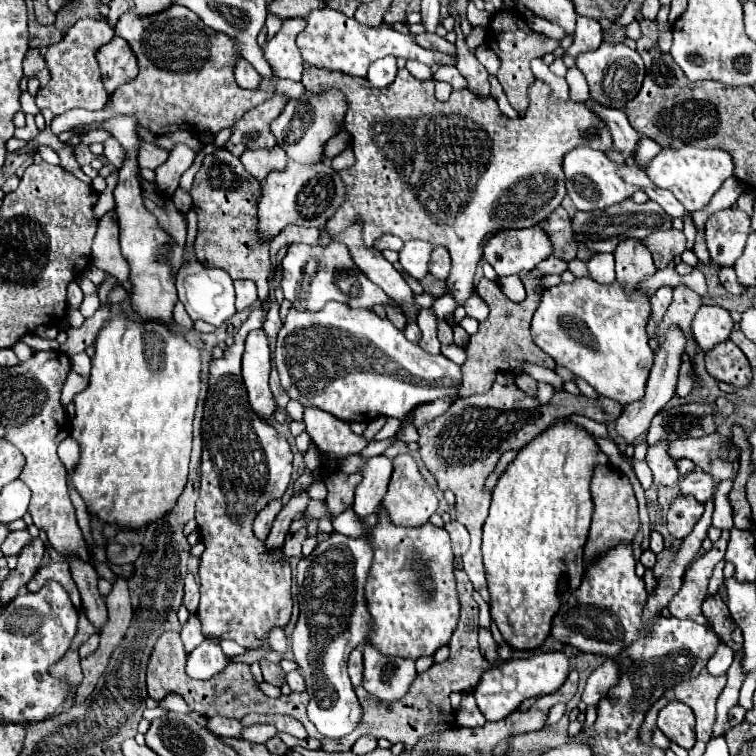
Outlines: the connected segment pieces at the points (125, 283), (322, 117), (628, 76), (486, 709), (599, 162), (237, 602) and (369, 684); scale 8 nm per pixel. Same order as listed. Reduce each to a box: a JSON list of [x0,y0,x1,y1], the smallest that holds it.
[[91,211,129,289],[271,89,347,163],[577,43,645,109],[473,647,575,721],[563,147,691,219],[195,303,293,651],[363,643,415,701]]

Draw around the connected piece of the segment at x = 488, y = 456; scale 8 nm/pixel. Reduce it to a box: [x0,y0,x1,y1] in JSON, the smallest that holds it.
[417,383,623,601]

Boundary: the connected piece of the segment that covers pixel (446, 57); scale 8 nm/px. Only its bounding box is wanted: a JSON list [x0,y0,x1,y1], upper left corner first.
[297,7,457,77]

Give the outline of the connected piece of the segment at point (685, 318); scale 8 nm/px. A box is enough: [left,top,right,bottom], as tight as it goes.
[655,285,703,359]

